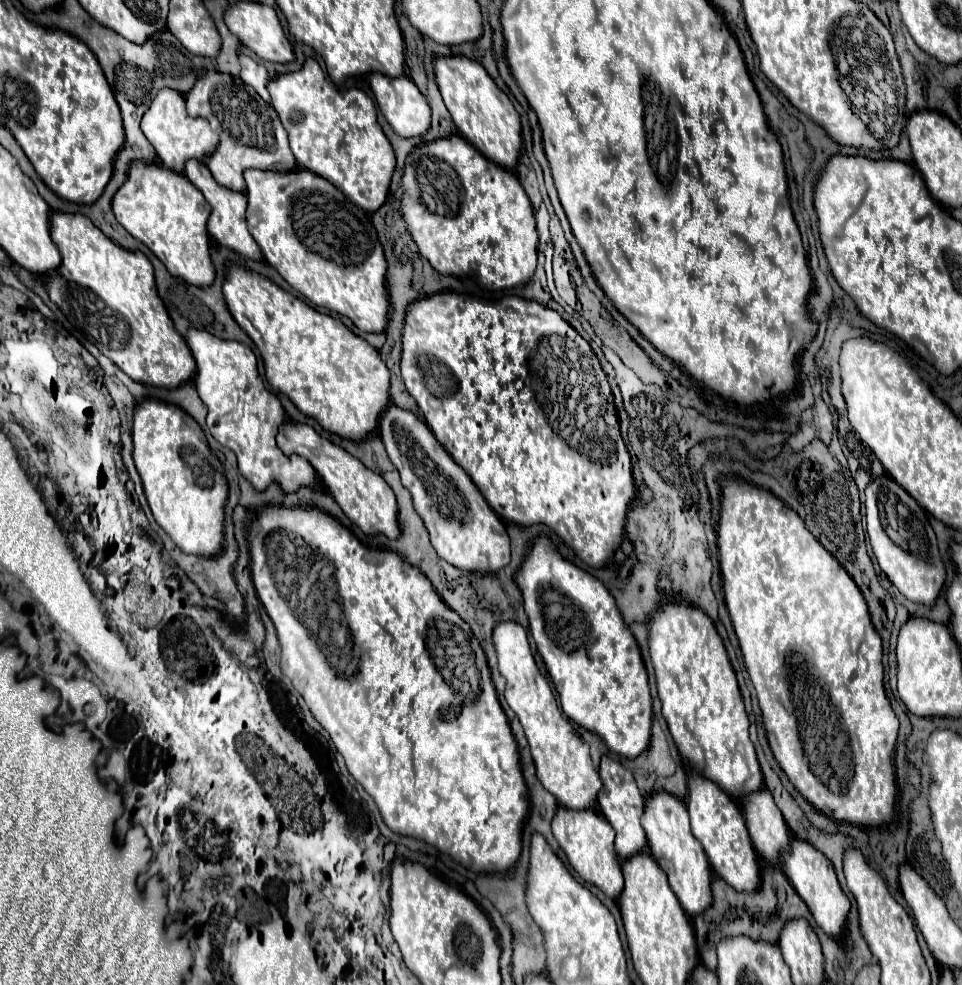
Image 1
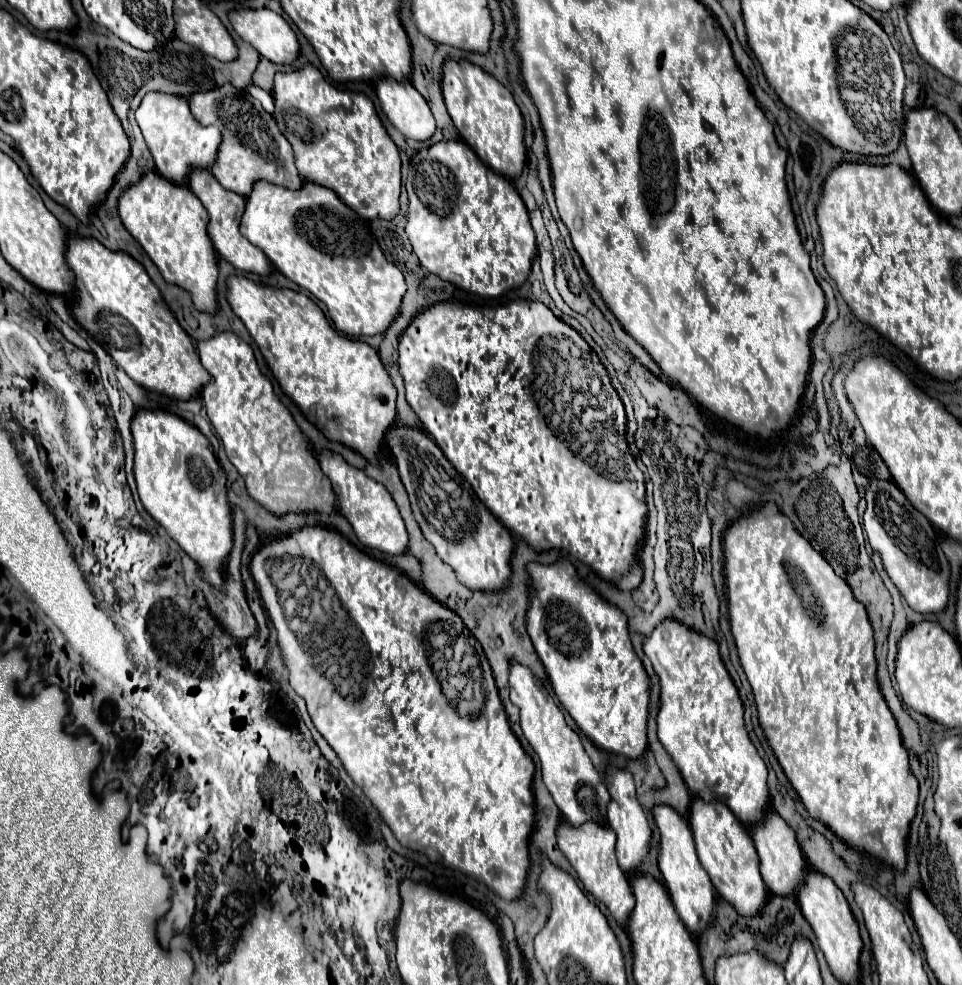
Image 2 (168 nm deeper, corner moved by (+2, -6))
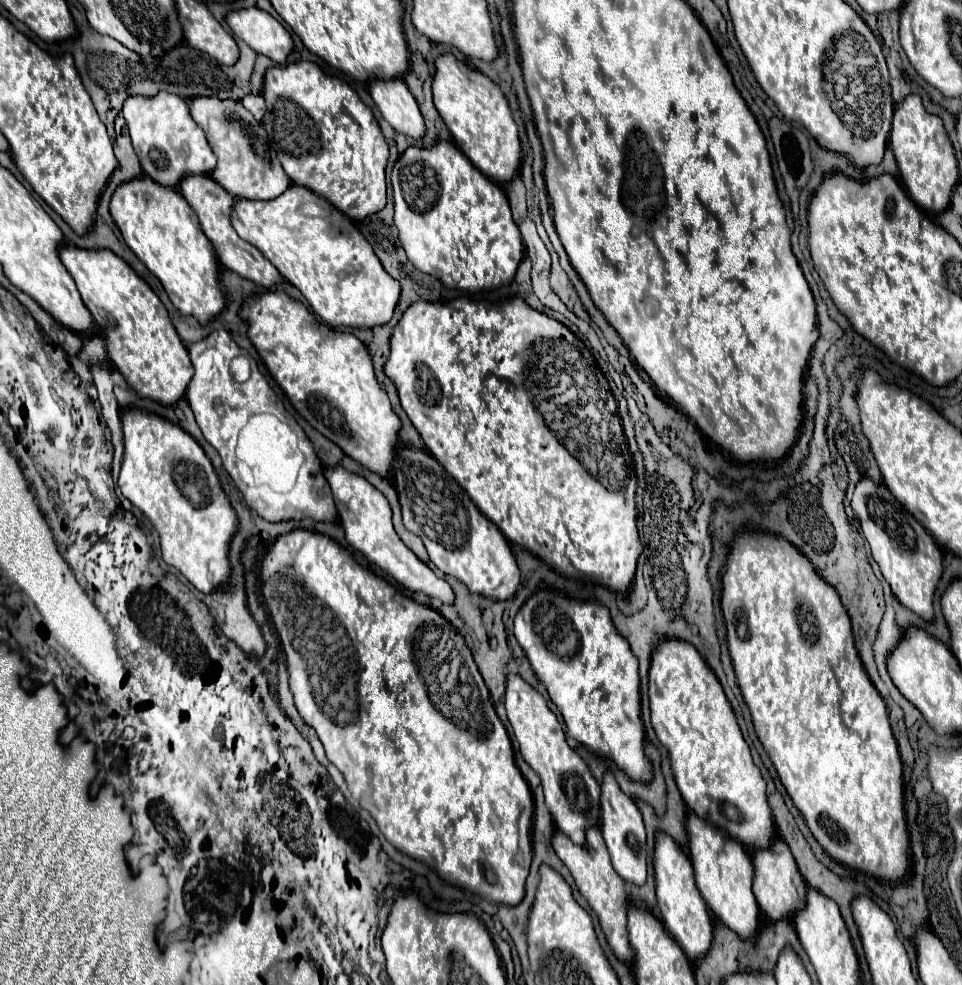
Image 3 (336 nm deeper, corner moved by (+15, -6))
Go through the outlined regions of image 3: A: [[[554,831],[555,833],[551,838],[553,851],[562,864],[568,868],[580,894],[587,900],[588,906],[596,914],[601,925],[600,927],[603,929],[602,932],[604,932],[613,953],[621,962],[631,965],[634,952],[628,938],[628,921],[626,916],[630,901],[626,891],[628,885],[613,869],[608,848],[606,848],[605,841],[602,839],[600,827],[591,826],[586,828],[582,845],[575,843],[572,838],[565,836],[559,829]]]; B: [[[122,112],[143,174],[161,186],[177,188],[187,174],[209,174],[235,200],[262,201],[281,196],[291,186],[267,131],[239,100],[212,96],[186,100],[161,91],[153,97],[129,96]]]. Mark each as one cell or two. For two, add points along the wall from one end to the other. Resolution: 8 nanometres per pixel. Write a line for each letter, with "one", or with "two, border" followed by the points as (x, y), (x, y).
A: one
B: two, border (187, 100), (190, 115), (204, 133), (215, 158), (213, 169), (209, 174)

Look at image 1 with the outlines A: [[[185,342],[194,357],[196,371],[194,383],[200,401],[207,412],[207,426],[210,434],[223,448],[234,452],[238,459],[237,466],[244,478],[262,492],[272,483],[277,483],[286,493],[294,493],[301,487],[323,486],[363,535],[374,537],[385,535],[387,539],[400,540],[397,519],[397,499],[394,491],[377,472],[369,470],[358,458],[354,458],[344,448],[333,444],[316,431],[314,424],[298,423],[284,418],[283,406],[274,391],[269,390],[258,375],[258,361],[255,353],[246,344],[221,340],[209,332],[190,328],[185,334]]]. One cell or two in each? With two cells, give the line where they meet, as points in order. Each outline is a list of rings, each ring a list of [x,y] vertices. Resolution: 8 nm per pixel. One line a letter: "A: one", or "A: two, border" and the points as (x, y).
A: two, border (286, 420), (276, 430), (279, 449), (288, 456), (302, 456), (316, 473), (320, 485)

